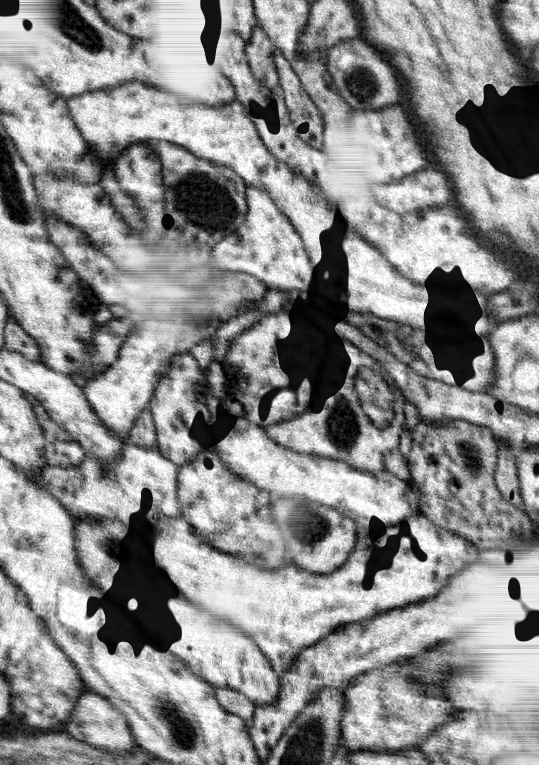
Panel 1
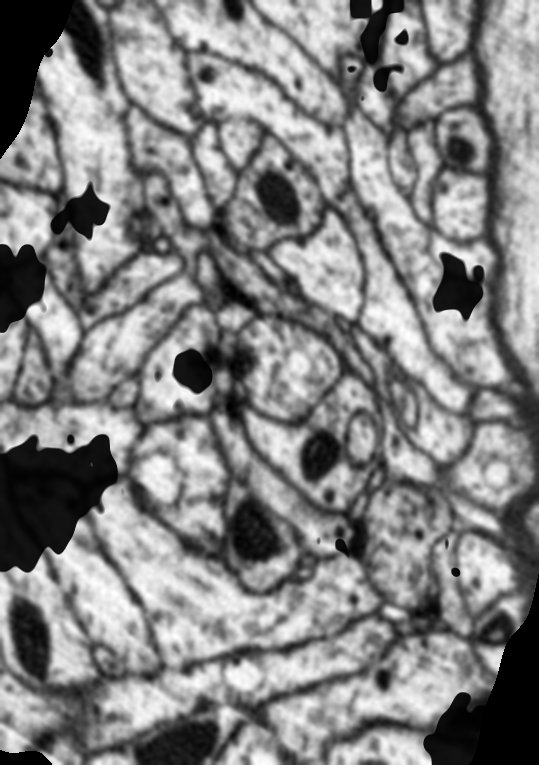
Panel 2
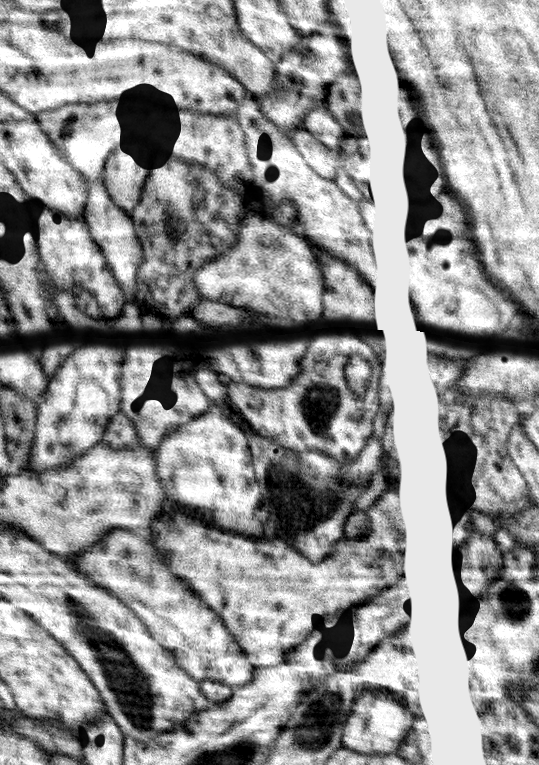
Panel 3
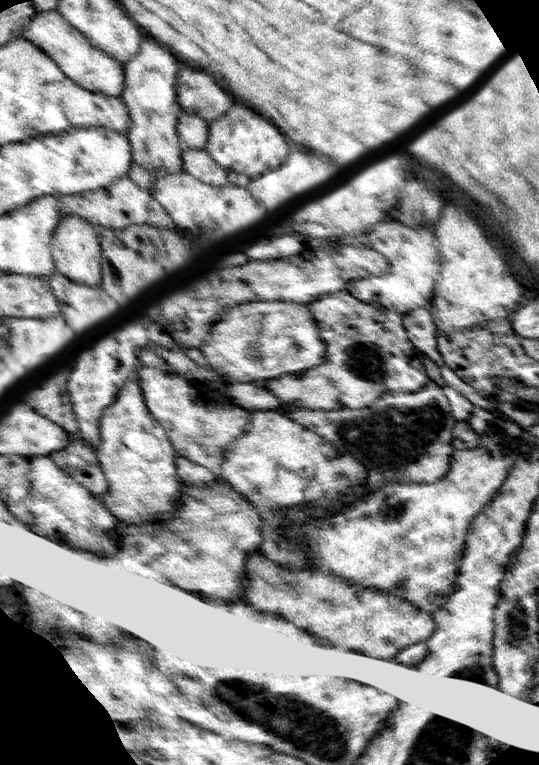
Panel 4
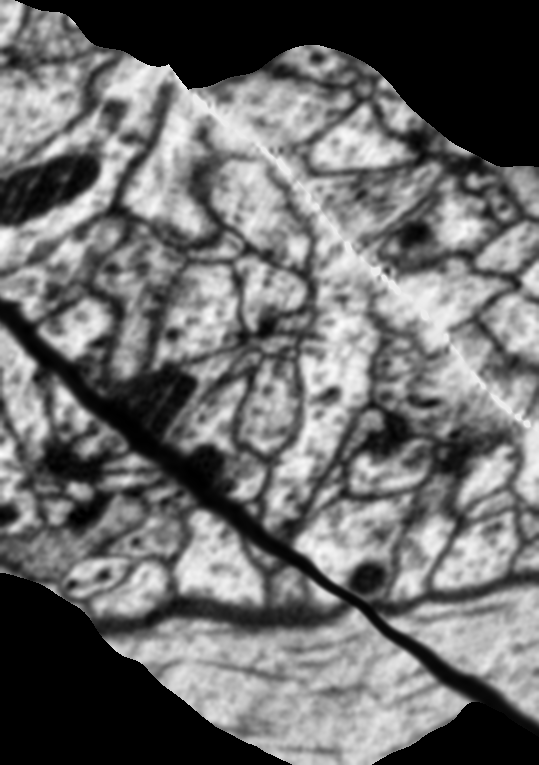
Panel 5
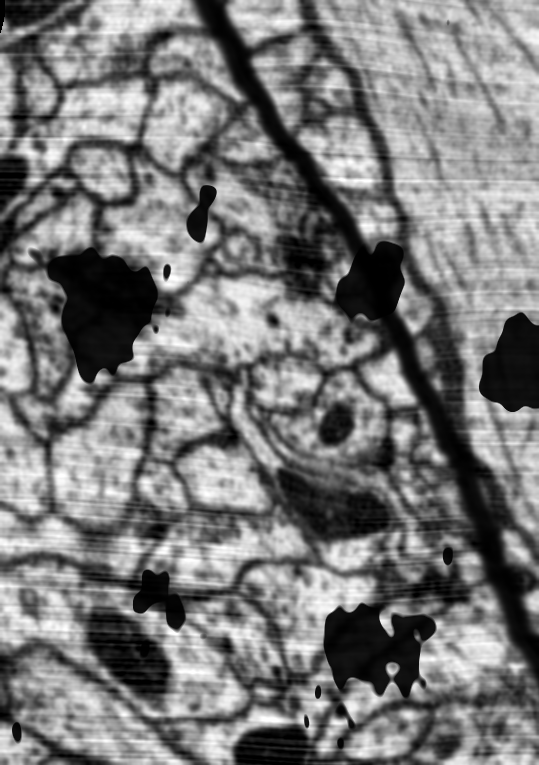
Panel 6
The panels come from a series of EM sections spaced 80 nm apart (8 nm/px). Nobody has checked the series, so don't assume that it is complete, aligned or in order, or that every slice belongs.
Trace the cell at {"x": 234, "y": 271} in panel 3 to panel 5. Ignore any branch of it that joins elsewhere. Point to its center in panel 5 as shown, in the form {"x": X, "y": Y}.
{"x": 402, "y": 465}

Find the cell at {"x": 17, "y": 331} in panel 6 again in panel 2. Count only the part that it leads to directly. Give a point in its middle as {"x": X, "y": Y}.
{"x": 52, "y": 319}

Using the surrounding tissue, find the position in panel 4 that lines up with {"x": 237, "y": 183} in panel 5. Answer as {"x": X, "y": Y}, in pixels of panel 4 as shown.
{"x": 134, "y": 505}

